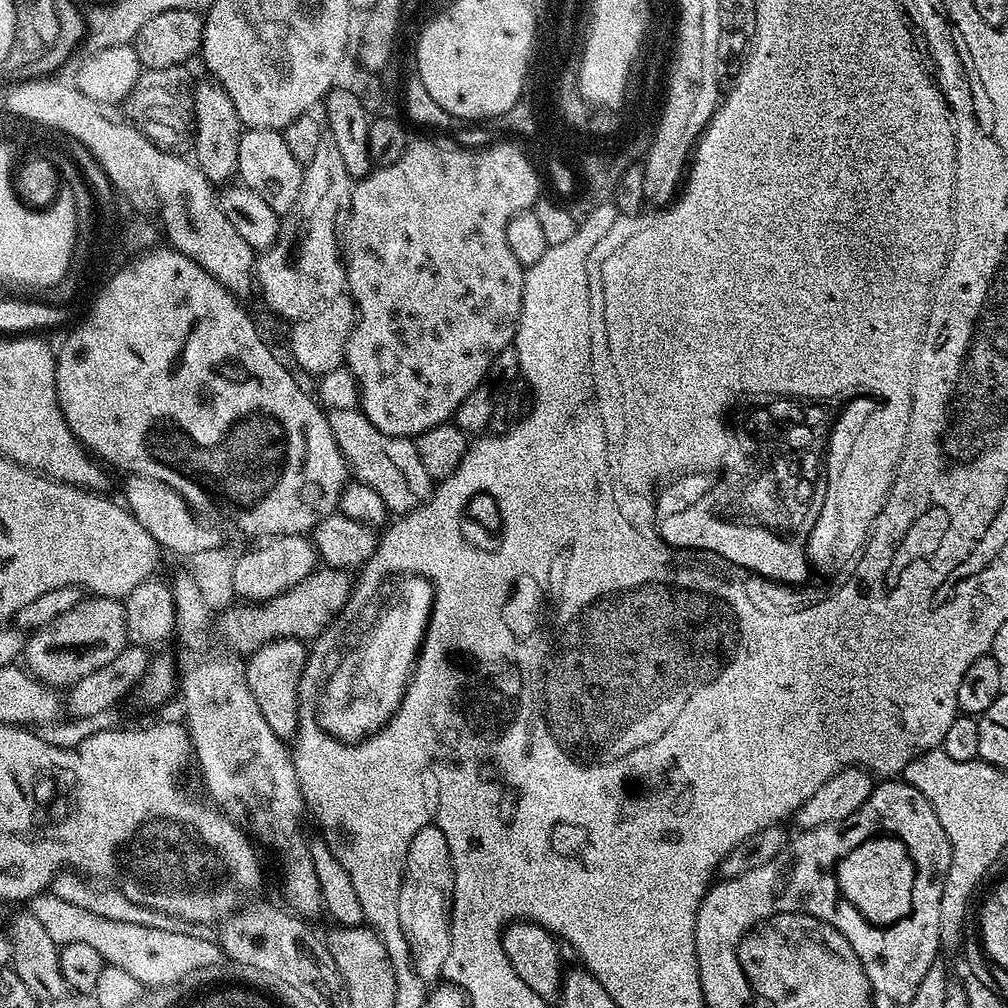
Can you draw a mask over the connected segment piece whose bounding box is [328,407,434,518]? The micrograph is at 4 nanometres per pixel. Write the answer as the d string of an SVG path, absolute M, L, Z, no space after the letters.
M359 407L331 410L328 421L334 442L338 442L338 450L344 455L351 475L374 490L393 517L405 516L428 501L434 481L422 467L415 439L382 434L382 430L378 430L378 426L374 426L374 422L370 422Z

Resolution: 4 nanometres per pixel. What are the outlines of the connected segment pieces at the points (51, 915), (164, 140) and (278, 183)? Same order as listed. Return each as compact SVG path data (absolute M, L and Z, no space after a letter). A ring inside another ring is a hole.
M49 890L35 896L30 901L30 911L38 923L46 929L46 934L54 938L61 946L70 942L83 942L102 954L105 965L112 965L124 970L132 979L137 979L141 986L152 990L161 990L177 982L178 964L164 962L168 956L188 954L188 987L185 995L193 995L203 989L218 964L224 960L223 949L217 941L202 940L190 934L174 933L173 931L155 929L151 926L135 925L131 922L116 922L84 910L63 898L58 898Z
M170 66L162 70L153 68L141 71L134 90L126 101L126 116L131 120L153 144L159 144L168 150L180 150L184 143L189 143L194 132L194 117L192 115L192 94L194 91L194 79L184 66Z
M248 128L241 131L238 142L238 180L243 187L254 190L277 214L289 212L302 190L304 169L290 154L283 131L274 128Z

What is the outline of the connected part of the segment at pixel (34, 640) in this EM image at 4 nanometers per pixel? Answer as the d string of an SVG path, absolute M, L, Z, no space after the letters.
M97 596L81 599L80 604L74 606L74 610L66 610L62 618L54 618L52 624L35 629L27 637L22 660L37 680L49 686L71 686L86 678L86 674L94 674L98 666L114 662L129 644L123 603L111 596Z

